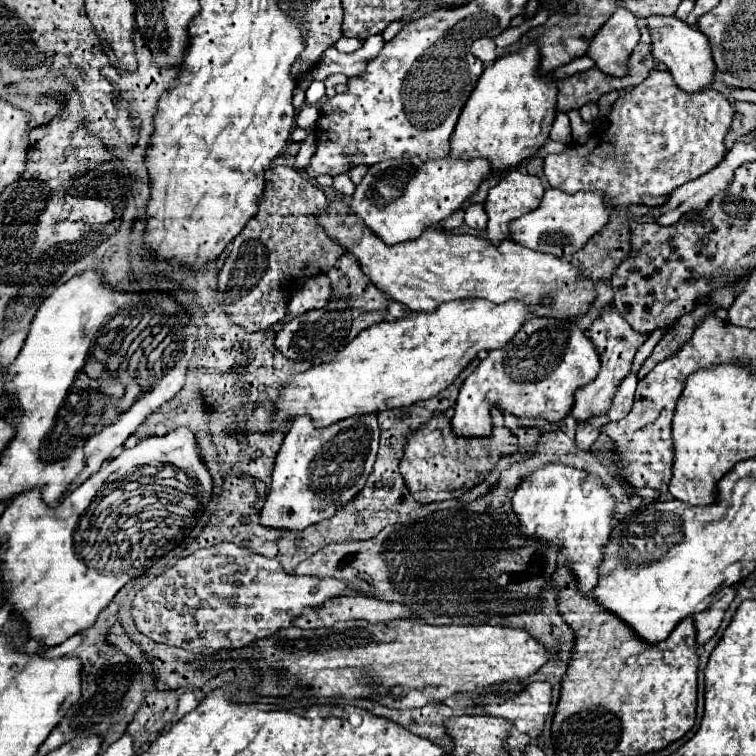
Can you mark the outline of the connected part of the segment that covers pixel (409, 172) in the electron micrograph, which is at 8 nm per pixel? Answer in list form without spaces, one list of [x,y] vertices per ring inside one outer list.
[[[414,157],[382,161],[370,167],[364,179],[356,185],[350,209],[386,245],[414,241],[428,227],[438,225],[442,219],[458,211],[462,203],[472,197],[478,185],[488,177],[488,171],[490,163],[486,159],[462,161],[446,157],[422,163],[418,157]]]

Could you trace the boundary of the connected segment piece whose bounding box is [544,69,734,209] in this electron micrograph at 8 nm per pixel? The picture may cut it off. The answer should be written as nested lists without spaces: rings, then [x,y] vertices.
[[[654,69],[644,83],[618,97],[610,115],[600,123],[588,143],[568,147],[560,155],[548,155],[544,159],[544,175],[550,187],[562,189],[566,193],[602,191],[608,197],[608,203],[616,209],[628,207],[632,203],[638,205],[642,195],[666,197],[676,187],[708,173],[724,159],[724,137],[730,129],[732,115],[734,107],[722,93],[706,89],[702,93],[690,95],[686,91],[680,91],[668,71]]]

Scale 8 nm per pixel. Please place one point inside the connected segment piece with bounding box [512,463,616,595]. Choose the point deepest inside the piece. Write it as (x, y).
(563, 506)

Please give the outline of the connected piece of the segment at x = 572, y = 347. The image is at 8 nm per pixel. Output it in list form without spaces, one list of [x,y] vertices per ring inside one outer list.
[[[530,317],[502,349],[490,351],[464,381],[450,419],[452,431],[462,437],[490,437],[492,407],[516,417],[542,417],[558,423],[570,413],[574,391],[594,381],[598,367],[594,345],[572,321]]]

